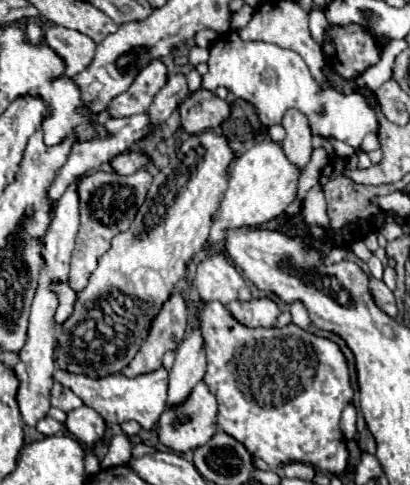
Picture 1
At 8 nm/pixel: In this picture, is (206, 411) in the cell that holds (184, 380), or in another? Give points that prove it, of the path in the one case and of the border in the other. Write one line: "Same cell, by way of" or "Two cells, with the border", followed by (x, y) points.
Two cells, with the border (167, 408), (181, 406), (182, 404), (185, 404), (188, 401), (188, 398), (190, 397), (192, 390), (194, 390), (194, 388), (201, 381), (203, 381)

